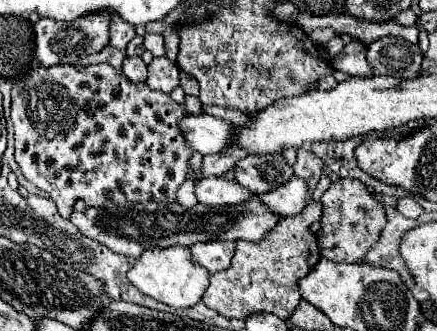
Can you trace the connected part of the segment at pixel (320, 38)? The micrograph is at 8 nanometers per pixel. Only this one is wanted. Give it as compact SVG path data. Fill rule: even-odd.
M325 27L325 29L315 29L309 33L309 37L317 43L317 45L325 45L331 37L335 37L335 31L331 27Z

